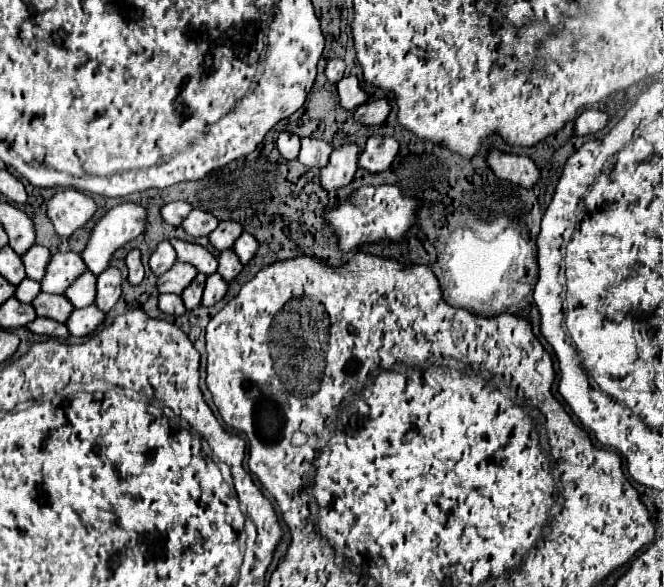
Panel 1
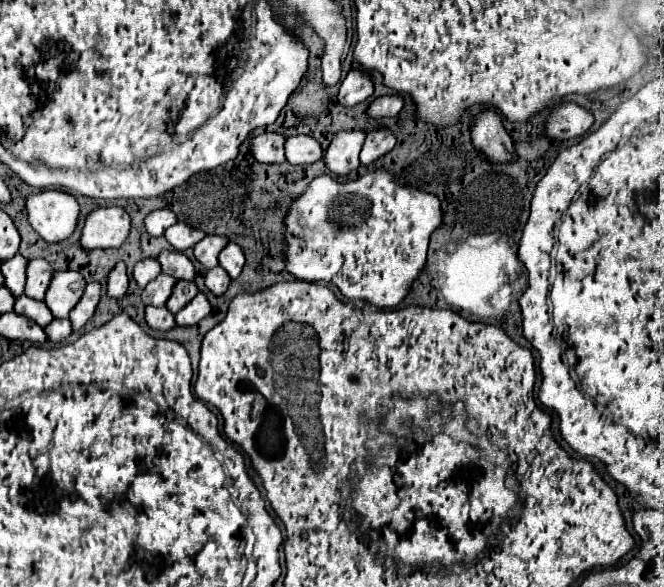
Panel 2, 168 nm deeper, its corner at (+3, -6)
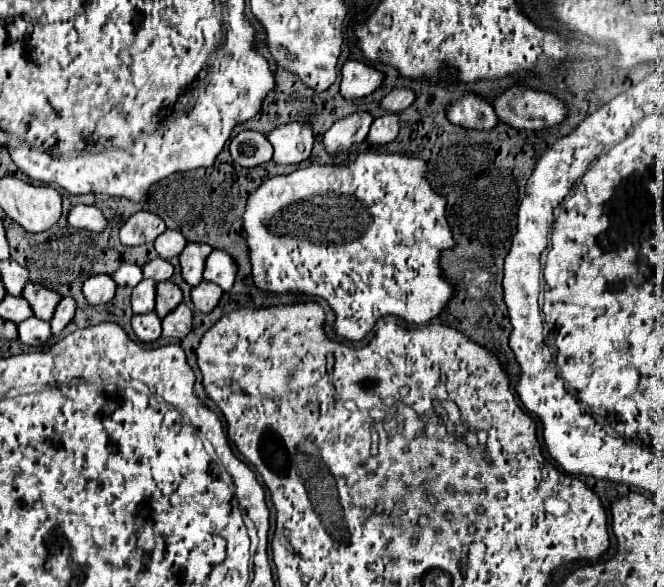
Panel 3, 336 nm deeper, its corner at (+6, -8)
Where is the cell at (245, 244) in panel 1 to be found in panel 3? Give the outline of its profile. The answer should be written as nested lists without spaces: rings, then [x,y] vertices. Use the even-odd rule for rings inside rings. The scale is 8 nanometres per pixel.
[[[213,250],[207,256],[203,280],[219,284],[227,292],[227,290],[231,290],[235,276],[237,276],[237,264],[235,264],[235,260],[227,252]]]

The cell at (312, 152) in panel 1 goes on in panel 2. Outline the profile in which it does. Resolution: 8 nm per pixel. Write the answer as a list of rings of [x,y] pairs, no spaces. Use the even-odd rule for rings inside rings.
[[[290,136],[284,144],[286,160],[290,164],[312,164],[322,158],[322,148],[312,136]]]

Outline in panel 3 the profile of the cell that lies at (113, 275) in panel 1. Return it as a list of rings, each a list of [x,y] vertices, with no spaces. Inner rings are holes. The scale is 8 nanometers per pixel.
[[[65,296],[59,302],[59,306],[55,310],[55,316],[51,318],[51,332],[53,332],[53,336],[59,336],[61,330],[73,320],[75,310],[77,310],[77,304],[75,304],[75,298],[73,296]]]

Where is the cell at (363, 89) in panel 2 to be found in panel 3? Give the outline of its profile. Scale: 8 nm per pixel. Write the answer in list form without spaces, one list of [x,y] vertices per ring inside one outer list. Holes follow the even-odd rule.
[[[349,60],[341,68],[341,96],[343,98],[365,98],[381,86],[383,74],[373,66]]]

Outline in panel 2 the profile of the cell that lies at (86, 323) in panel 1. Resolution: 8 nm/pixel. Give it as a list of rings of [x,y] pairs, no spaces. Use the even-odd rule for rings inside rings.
[[[54,318],[54,322],[50,322],[50,326],[44,328],[44,332],[46,332],[48,342],[58,344],[72,334],[72,326],[70,326],[70,320],[56,320]]]

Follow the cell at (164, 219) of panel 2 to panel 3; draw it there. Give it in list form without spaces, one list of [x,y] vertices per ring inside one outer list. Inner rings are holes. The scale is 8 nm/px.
[[[147,210],[137,212],[121,226],[119,240],[127,246],[139,246],[145,242],[153,242],[165,228],[165,222],[157,214]]]

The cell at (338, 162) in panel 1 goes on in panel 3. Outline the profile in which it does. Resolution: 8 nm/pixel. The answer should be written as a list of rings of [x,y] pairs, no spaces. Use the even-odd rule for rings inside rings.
[[[369,112],[351,114],[347,118],[337,120],[323,136],[325,148],[331,156],[347,154],[355,144],[361,144],[369,132],[373,116]]]

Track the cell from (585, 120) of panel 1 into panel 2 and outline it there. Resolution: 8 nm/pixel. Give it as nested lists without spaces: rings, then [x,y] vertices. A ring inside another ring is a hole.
[[[562,102],[546,118],[544,132],[556,140],[568,140],[582,136],[594,122],[594,116],[574,102]]]

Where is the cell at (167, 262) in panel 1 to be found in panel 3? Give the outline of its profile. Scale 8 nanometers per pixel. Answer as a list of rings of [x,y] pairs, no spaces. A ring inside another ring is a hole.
[[[123,264],[123,266],[113,274],[113,280],[115,280],[119,286],[135,288],[135,286],[143,280],[143,272],[141,272],[141,268],[135,266],[135,264]]]

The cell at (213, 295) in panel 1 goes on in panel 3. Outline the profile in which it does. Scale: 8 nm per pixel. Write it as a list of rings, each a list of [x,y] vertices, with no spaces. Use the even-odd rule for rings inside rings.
[[[179,304],[173,312],[163,318],[163,336],[165,338],[183,338],[191,330],[193,312],[187,304]]]

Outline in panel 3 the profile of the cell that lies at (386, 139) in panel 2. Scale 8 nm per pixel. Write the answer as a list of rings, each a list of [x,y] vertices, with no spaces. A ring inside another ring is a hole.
[[[385,114],[381,118],[375,118],[367,136],[369,144],[389,144],[399,134],[399,116],[397,114]]]

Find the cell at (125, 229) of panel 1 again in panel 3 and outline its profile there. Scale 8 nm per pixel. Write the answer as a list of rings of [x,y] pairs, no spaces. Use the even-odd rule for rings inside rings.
[[[77,204],[71,208],[69,218],[67,218],[71,228],[77,230],[89,230],[89,232],[103,232],[107,228],[107,218],[103,216],[103,212],[95,206],[85,206],[85,204]]]

